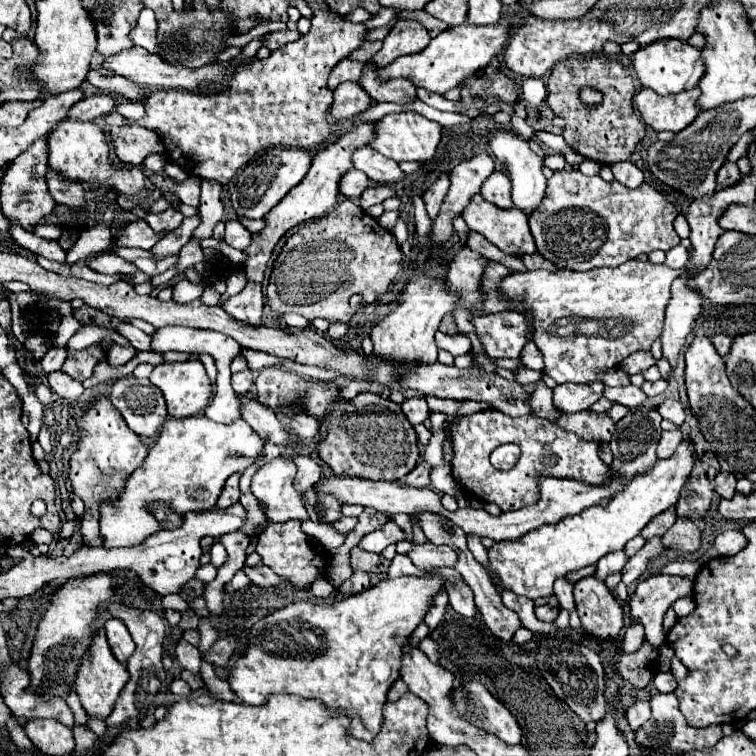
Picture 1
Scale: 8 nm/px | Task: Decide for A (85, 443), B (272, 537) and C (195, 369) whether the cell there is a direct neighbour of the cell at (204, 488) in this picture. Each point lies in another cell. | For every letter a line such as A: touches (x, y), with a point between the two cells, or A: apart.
A: touches (116, 496)
B: apart
C: touches (186, 417)

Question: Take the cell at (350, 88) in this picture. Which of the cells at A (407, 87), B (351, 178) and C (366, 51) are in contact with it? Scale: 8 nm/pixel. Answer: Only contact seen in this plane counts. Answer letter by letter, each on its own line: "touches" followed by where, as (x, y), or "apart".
A: touches (365, 91)
B: apart
C: apart

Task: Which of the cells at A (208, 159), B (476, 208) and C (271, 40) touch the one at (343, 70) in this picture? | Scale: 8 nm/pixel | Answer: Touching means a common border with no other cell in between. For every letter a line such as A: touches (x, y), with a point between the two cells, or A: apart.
A: touches (331, 70)
B: apart
C: apart

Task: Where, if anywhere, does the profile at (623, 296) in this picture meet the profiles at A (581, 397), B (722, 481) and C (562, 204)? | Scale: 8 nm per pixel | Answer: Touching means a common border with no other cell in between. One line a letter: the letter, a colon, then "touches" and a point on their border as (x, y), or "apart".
A: touches (579, 382)
B: apart
C: touches (595, 267)

